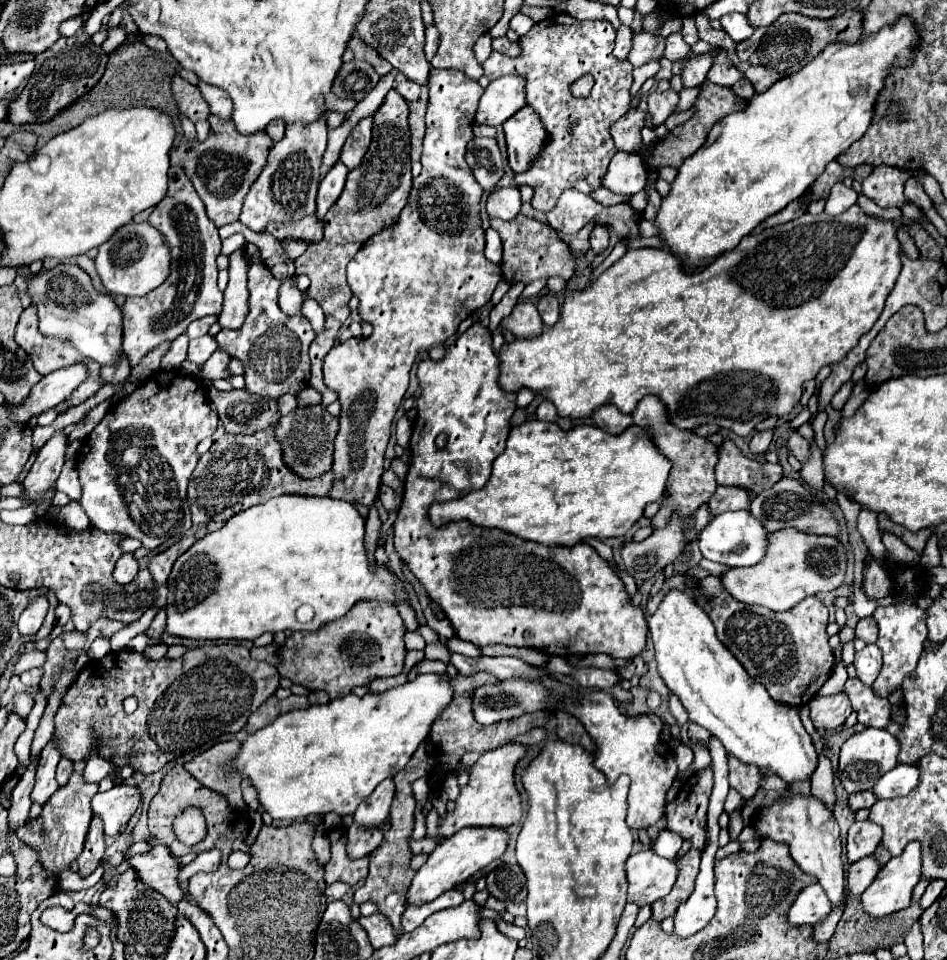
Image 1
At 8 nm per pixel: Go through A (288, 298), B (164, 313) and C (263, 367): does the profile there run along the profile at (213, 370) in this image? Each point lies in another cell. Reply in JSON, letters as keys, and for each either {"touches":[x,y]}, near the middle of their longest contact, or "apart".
{"A":"apart","B":"apart","C":{"touches":[225,351]}}

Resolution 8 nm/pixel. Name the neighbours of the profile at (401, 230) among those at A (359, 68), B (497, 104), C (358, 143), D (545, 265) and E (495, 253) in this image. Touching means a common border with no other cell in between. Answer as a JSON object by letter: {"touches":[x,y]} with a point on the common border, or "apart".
{"A":"apart","B":{"touches":[477,105]},"C":"apart","D":{"touches":[501,271]},"E":{"touches":[484,249]}}

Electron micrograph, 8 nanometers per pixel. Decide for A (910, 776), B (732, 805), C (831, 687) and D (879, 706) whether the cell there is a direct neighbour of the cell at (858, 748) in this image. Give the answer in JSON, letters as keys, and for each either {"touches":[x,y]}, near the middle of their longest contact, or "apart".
{"A":{"touches":[882,775]},"B":"apart","C":"apart","D":{"touches":[875,727]}}

